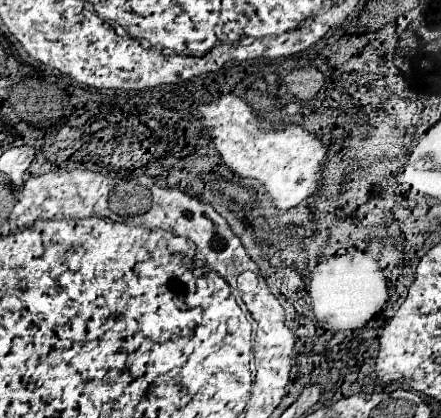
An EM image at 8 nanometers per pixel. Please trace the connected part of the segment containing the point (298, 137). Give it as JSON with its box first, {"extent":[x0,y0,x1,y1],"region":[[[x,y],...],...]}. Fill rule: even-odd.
{"extent":[198,96,326,210],"region":[[[222,96],[220,100],[200,106],[198,114],[206,126],[206,134],[214,138],[216,150],[220,152],[224,164],[240,176],[250,176],[260,180],[270,198],[274,198],[276,208],[288,210],[298,206],[306,196],[314,194],[320,178],[320,166],[326,158],[326,146],[320,138],[308,134],[300,126],[288,126],[278,130],[264,130],[256,120],[252,108],[238,96]]]}

